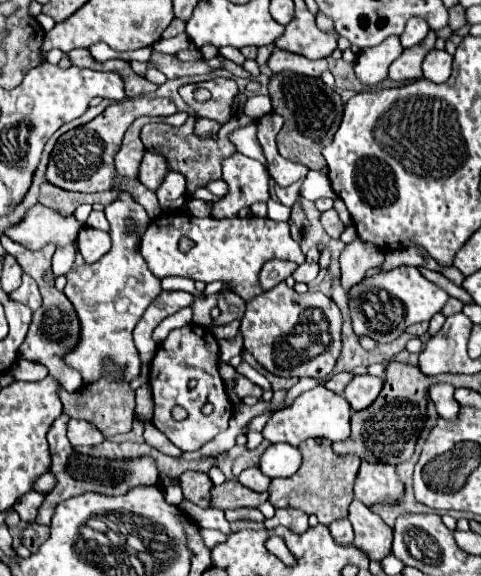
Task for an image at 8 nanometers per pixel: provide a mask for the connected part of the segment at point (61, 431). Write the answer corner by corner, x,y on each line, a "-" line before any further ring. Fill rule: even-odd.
61,415
59,419
53,421
47,441
49,441
49,451
51,451
51,467
49,473
57,479
57,485
45,493
45,499
37,511
35,523
39,525
49,525
51,515
55,511
55,505
59,501
69,499
69,495
83,495
83,493
103,493
103,495
125,495
125,491
131,491
133,487
139,485
157,485
159,483
159,469
155,465
155,459
151,457
137,457
137,459
101,459
101,457
89,457
77,453
69,439
67,439
67,415

